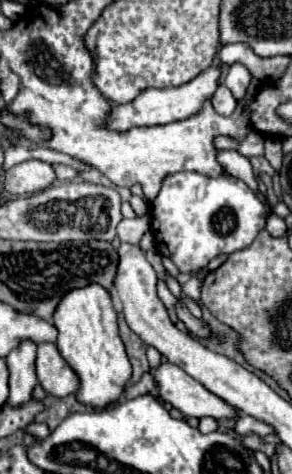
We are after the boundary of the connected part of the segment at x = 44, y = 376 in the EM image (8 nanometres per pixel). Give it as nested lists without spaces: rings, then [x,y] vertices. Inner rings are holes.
[[[40,343],[36,357],[38,383],[48,395],[66,397],[80,389],[80,379],[76,371],[62,359],[54,343]]]

